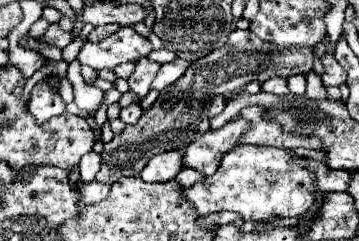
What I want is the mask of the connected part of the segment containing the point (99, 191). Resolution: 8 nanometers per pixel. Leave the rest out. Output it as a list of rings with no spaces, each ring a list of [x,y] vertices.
[[[96,180],[80,186],[80,194],[82,194],[82,202],[84,204],[100,202],[100,200],[104,200],[108,196],[108,192],[110,192],[110,186],[102,184],[102,182],[96,182]]]

